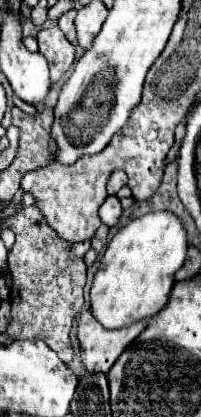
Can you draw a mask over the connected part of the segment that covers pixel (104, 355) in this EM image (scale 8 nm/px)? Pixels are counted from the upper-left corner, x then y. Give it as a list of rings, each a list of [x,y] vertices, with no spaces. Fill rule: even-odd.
[[[91,312],[79,316],[79,342],[83,350],[83,366],[87,372],[109,372],[121,352],[147,328],[147,320],[139,320],[127,328],[107,330]]]

